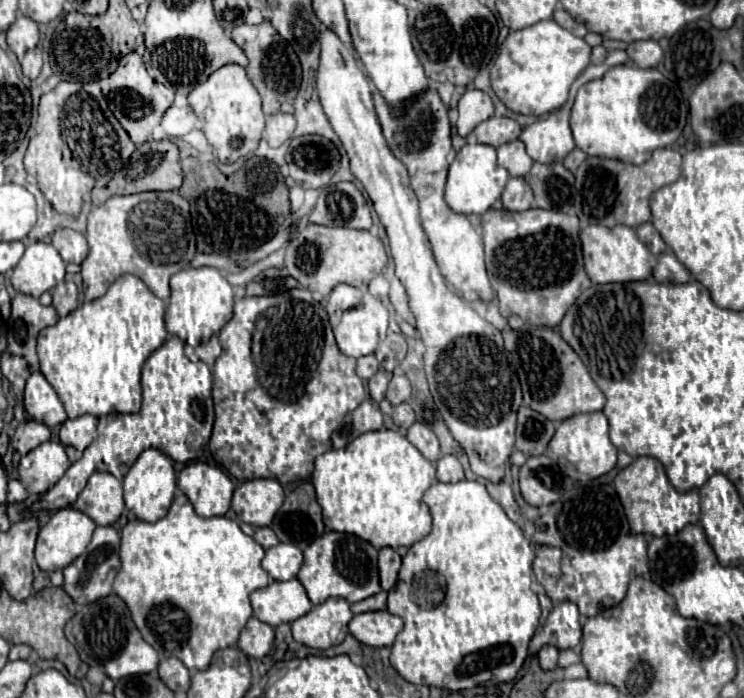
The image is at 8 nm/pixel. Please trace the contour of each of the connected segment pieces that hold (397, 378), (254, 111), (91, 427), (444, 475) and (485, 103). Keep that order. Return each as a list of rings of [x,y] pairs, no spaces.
[[[394,375],[390,379],[390,385],[388,385],[388,391],[386,391],[386,399],[396,407],[404,401],[410,399],[410,383],[404,375]]]
[[[224,65],[214,71],[202,85],[194,87],[188,95],[188,103],[202,123],[202,131],[208,143],[216,149],[222,163],[234,163],[236,159],[252,153],[264,131],[264,113],[260,95],[250,83],[244,67]]]
[[[82,415],[76,419],[66,419],[60,425],[60,441],[72,445],[78,451],[84,451],[96,439],[98,419],[94,415]]]
[[[444,455],[436,463],[436,479],[442,483],[456,483],[464,479],[464,471],[460,461],[454,455]]]
[[[478,89],[466,91],[458,101],[458,121],[456,121],[458,133],[462,137],[468,137],[478,123],[490,119],[492,115],[494,115],[494,105],[484,91]]]

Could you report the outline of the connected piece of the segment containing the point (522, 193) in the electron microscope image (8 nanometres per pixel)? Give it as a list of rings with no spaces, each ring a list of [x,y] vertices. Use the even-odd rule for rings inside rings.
[[[510,177],[504,193],[502,193],[502,203],[508,211],[526,211],[532,207],[532,189],[522,177]]]

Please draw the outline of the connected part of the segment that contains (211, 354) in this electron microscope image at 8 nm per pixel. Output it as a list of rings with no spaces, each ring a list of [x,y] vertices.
[[[214,335],[208,343],[200,343],[200,345],[196,345],[196,347],[192,347],[192,345],[188,345],[188,343],[184,343],[184,355],[192,361],[192,363],[198,363],[198,361],[204,361],[208,367],[210,367],[210,371],[212,371],[212,365],[214,365],[214,361],[220,357],[220,341],[218,341],[218,337]]]

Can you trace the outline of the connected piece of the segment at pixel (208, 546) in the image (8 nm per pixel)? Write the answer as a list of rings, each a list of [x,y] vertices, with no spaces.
[[[178,489],[166,517],[156,523],[134,519],[124,525],[120,543],[122,567],[112,587],[128,605],[132,621],[144,641],[148,641],[160,657],[178,657],[190,671],[196,671],[206,669],[218,649],[236,645],[240,629],[252,615],[248,595],[270,583],[268,573],[260,567],[262,557],[264,549],[250,535],[242,533],[236,521],[226,517],[198,517],[188,497]]]

